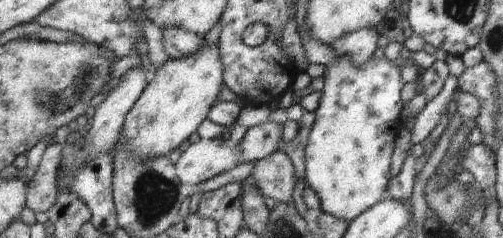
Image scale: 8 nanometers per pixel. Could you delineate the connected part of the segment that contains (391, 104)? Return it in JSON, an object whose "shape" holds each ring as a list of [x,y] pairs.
{"shape":[[[385,55],[381,59],[373,59],[371,57],[362,66],[355,66],[354,62],[347,56],[337,56],[331,61],[331,65],[326,67],[326,73],[323,75],[325,85],[324,89],[320,93],[320,102],[318,108],[315,110],[315,121],[309,133],[307,146],[305,148],[305,181],[306,185],[318,193],[323,213],[329,214],[334,218],[345,220],[346,222],[353,221],[359,214],[371,209],[376,203],[379,203],[384,199],[385,191],[389,182],[389,169],[391,169],[391,154],[393,153],[394,142],[397,138],[400,130],[403,128],[403,121],[401,119],[401,112],[403,111],[404,104],[402,103],[402,97],[400,96],[403,82],[400,74],[400,69],[392,67],[390,60],[386,59]]]}

